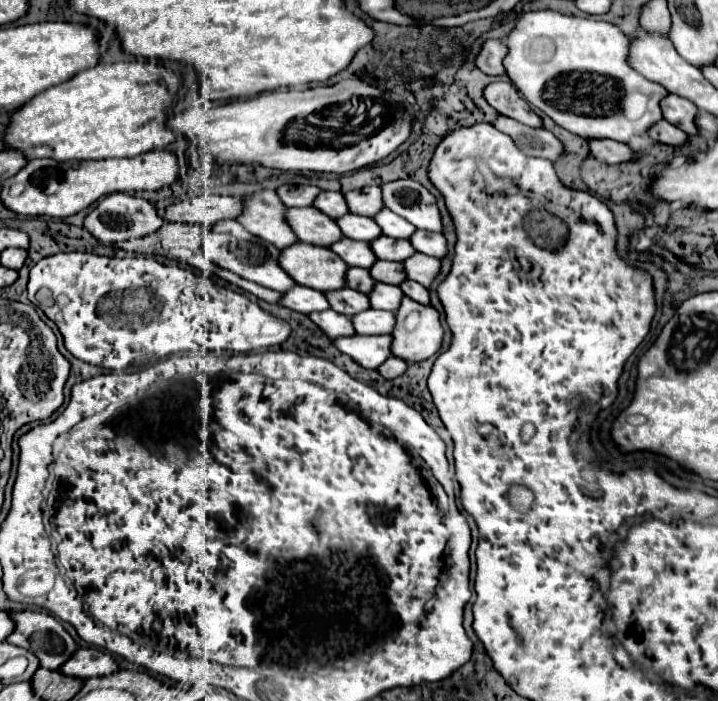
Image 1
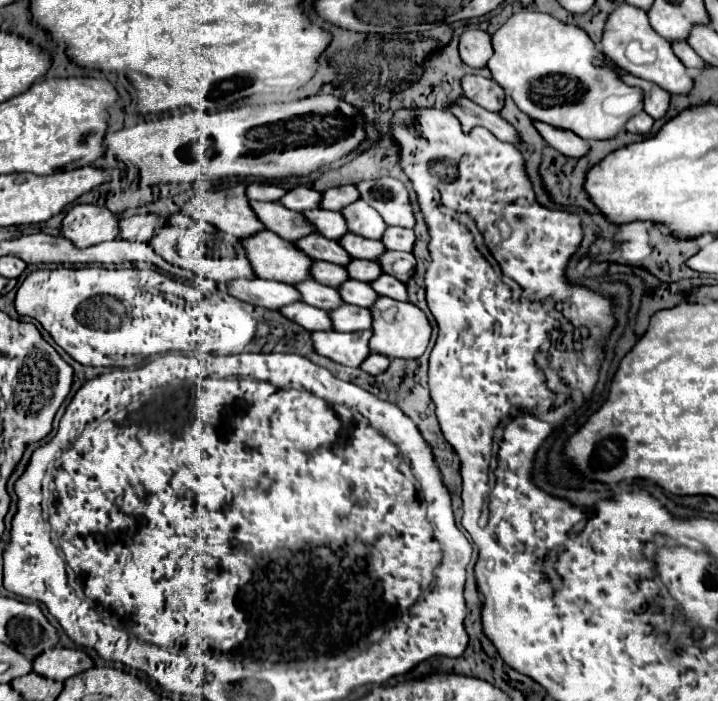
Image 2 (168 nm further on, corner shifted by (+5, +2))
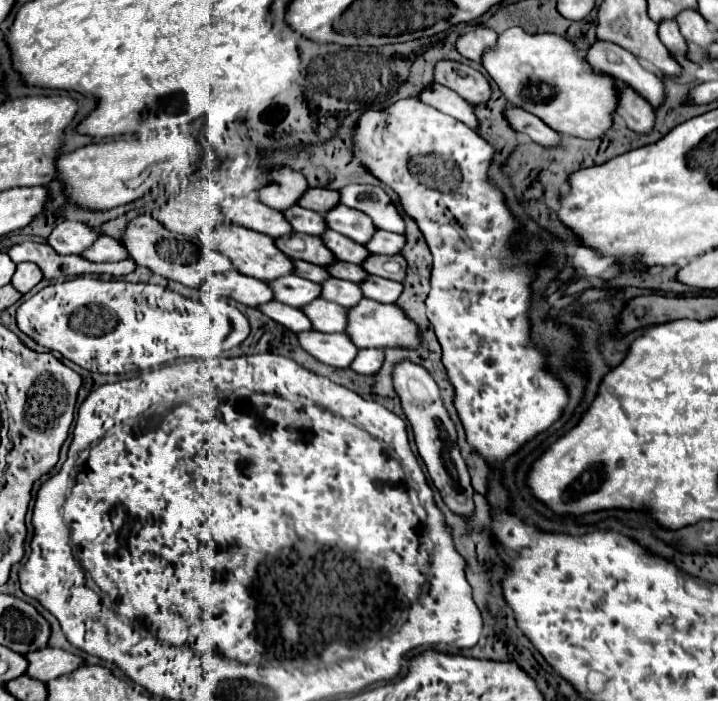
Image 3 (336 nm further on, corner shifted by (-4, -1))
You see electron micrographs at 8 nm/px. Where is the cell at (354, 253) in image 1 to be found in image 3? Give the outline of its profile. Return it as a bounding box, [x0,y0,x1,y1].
[276,235,336,267]

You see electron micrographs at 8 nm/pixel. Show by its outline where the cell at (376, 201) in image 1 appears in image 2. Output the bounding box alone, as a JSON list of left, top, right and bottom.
[323,186,359,210]

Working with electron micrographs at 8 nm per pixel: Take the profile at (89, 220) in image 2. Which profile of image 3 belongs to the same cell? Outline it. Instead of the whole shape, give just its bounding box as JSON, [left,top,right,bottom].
[46,221,98,255]

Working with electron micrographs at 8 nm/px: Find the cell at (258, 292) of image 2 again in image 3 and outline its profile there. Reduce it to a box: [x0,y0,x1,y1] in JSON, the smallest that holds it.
[200,271,272,307]

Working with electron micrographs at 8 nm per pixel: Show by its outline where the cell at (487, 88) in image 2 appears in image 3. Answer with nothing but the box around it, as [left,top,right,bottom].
[434,59,490,103]

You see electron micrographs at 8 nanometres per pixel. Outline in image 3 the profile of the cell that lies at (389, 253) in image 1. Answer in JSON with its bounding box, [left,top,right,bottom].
[320,229,370,265]

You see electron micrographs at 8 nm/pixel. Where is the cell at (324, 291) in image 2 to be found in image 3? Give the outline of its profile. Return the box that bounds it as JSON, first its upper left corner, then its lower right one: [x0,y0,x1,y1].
[268,275,320,309]

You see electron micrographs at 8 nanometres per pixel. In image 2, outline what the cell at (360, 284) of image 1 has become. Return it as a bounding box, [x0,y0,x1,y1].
[311,262,349,288]

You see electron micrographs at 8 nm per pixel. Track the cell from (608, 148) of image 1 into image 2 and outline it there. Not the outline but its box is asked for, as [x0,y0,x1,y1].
[535,122,589,158]

